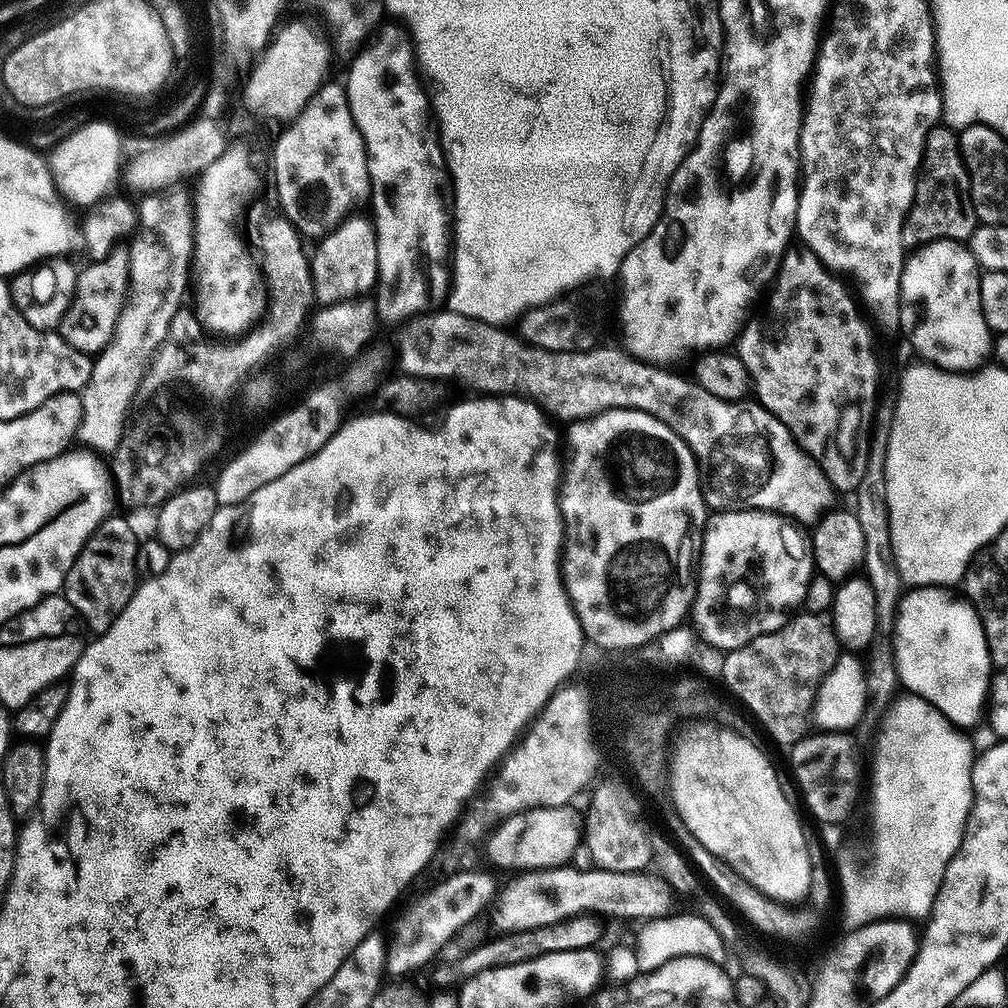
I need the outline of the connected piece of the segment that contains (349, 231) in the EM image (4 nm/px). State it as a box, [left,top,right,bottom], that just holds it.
[311,214,378,305]

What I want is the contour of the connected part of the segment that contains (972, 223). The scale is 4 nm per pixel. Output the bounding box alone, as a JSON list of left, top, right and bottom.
[902,126,977,250]

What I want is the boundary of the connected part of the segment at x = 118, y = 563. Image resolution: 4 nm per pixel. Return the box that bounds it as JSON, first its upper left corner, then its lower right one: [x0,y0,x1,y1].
[62,514,138,634]

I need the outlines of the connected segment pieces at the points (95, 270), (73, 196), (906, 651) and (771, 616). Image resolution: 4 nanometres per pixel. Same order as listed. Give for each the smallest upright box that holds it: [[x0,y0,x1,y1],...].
[[59,246,130,354],[47,120,126,208],[891,586,994,730],[690,508,814,654]]

